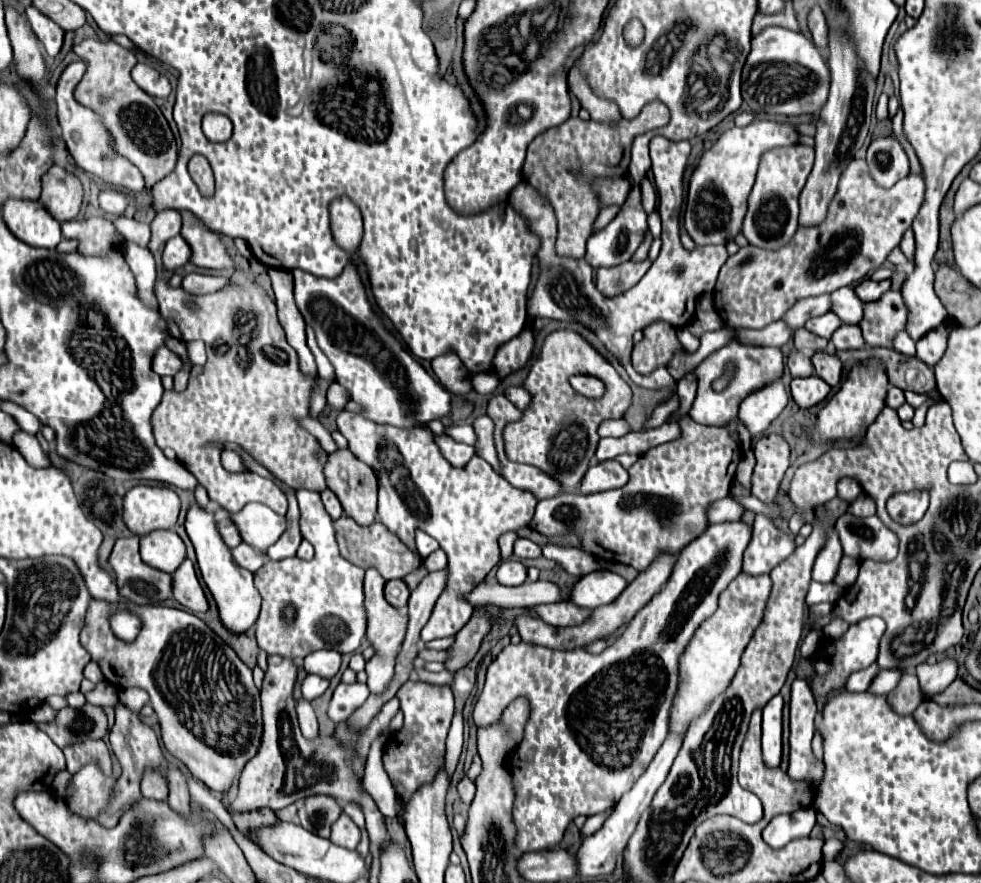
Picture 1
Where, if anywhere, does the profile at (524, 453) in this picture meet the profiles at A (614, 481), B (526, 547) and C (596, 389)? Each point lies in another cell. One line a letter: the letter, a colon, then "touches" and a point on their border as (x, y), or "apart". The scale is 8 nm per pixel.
A: touches (584, 474)
B: apart
C: touches (583, 394)

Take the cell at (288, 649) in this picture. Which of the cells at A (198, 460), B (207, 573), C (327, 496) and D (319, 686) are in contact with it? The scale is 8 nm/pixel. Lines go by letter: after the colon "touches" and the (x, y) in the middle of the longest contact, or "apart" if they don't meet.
A: touches (308, 489)
B: touches (261, 600)
C: touches (324, 507)
D: apart

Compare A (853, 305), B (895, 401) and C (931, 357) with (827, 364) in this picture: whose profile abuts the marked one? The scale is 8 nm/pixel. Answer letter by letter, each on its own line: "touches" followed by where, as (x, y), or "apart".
A: apart
B: apart
C: apart

